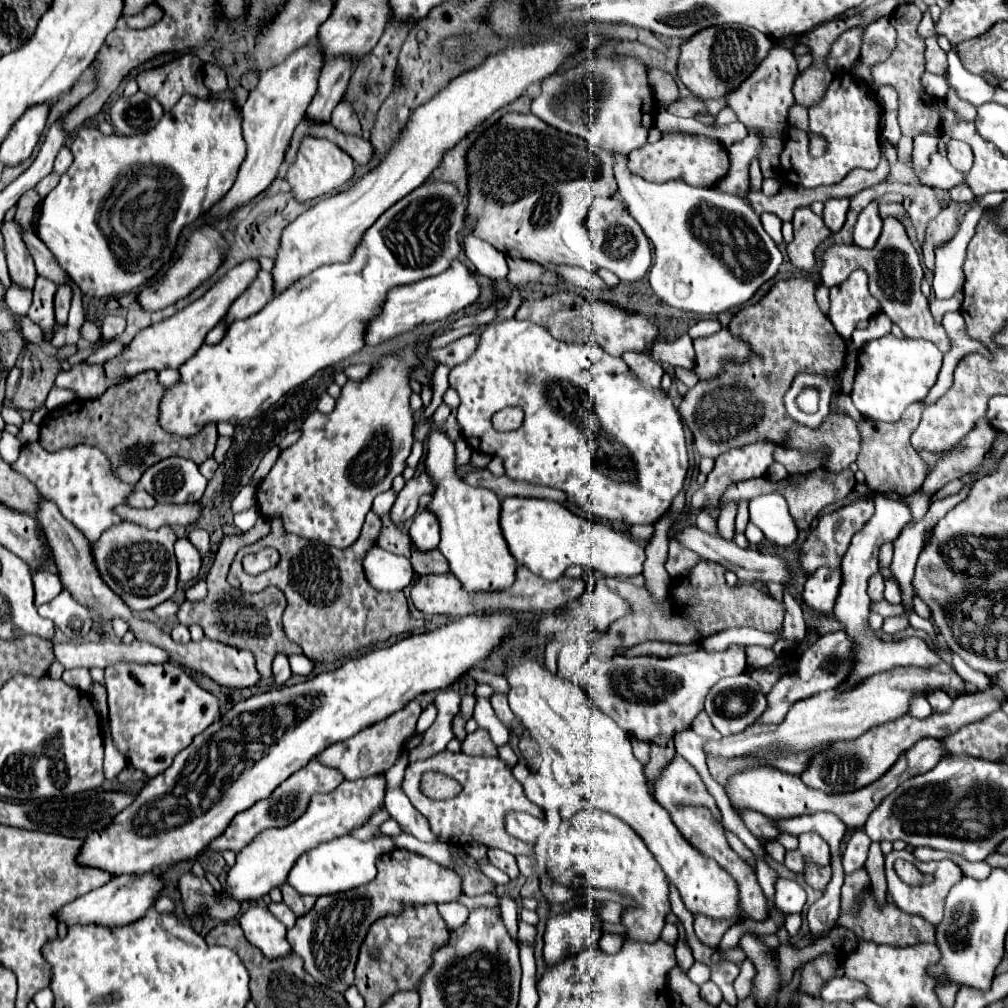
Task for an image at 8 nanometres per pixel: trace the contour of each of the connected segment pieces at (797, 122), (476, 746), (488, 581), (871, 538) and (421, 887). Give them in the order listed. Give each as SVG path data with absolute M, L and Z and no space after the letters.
M795 102L795 104L791 106L791 110L789 110L789 124L807 130L807 110L805 110L805 106L801 106L799 102Z
M479 728L467 734L467 740L463 742L463 752L475 756L497 756L497 746L493 744L489 732Z
M439 428L427 438L425 472L433 482L431 502L427 506L441 526L439 550L449 560L451 574L461 582L465 592L503 592L515 584L517 560L511 556L499 526L499 498L487 488L465 484L455 472L455 442Z
M877 494L875 498L875 516L869 520L869 524L865 524L865 528L861 528L861 532L857 532L851 540L851 546L843 558L841 564L841 588L839 588L839 596L835 600L835 608L833 614L835 618L843 624L847 638L853 644L853 670L847 682L837 686L837 692L849 692L853 690L861 680L879 674L879 672L887 672L895 666L919 666L919 668L927 668L927 666L937 666L941 664L941 656L921 638L911 636L905 640L893 640L893 642L885 642L881 640L873 628L869 626L869 596L867 596L867 580L873 572L879 570L879 548L883 542L887 540L895 540L899 536L899 532L905 528L905 524L911 520L911 512L903 502L897 500L885 500L881 494Z
M393 850L377 858L377 876L369 884L339 894L319 896L315 906L307 914L299 916L295 926L287 930L287 940L293 952L303 958L305 970L315 980L325 980L327 988L343 994L353 986L357 954L375 920L387 914L401 914L407 906L455 902L459 894L461 880L455 872L421 854Z

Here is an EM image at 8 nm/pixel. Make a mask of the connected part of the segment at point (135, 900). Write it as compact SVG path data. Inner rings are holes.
M157 874L115 876L113 880L109 880L101 888L87 892L85 896L73 900L71 904L65 904L57 912L57 922L63 922L65 926L73 926L77 922L85 924L85 926L87 924L97 924L97 926L105 926L105 928L127 926L127 924L137 922L141 916L145 916L147 908L153 904L153 900L157 898L161 888L163 888L163 882Z

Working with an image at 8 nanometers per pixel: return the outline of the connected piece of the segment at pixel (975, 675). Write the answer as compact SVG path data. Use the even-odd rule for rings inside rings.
M952 652L952 665L965 681L973 683L979 689L985 689L991 686L993 680L981 672L973 670L959 655Z

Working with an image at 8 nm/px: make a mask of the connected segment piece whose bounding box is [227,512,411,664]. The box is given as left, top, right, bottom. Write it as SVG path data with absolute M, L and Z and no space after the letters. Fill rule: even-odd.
M369 512L363 524L361 536L355 544L345 550L325 546L321 542L311 542L281 528L281 520L271 522L271 532L257 540L255 544L243 546L229 570L227 582L241 594L257 594L268 586L277 586L287 596L287 610L283 614L283 628L291 642L299 644L305 656L315 658L317 664L329 664L345 654L369 646L379 640L387 640L411 626L407 600L403 592L379 592L375 590L363 570L365 554L377 544L383 522L377 514ZM263 548L275 548L281 560L275 568L261 572L259 576L249 576L241 568L241 558Z

